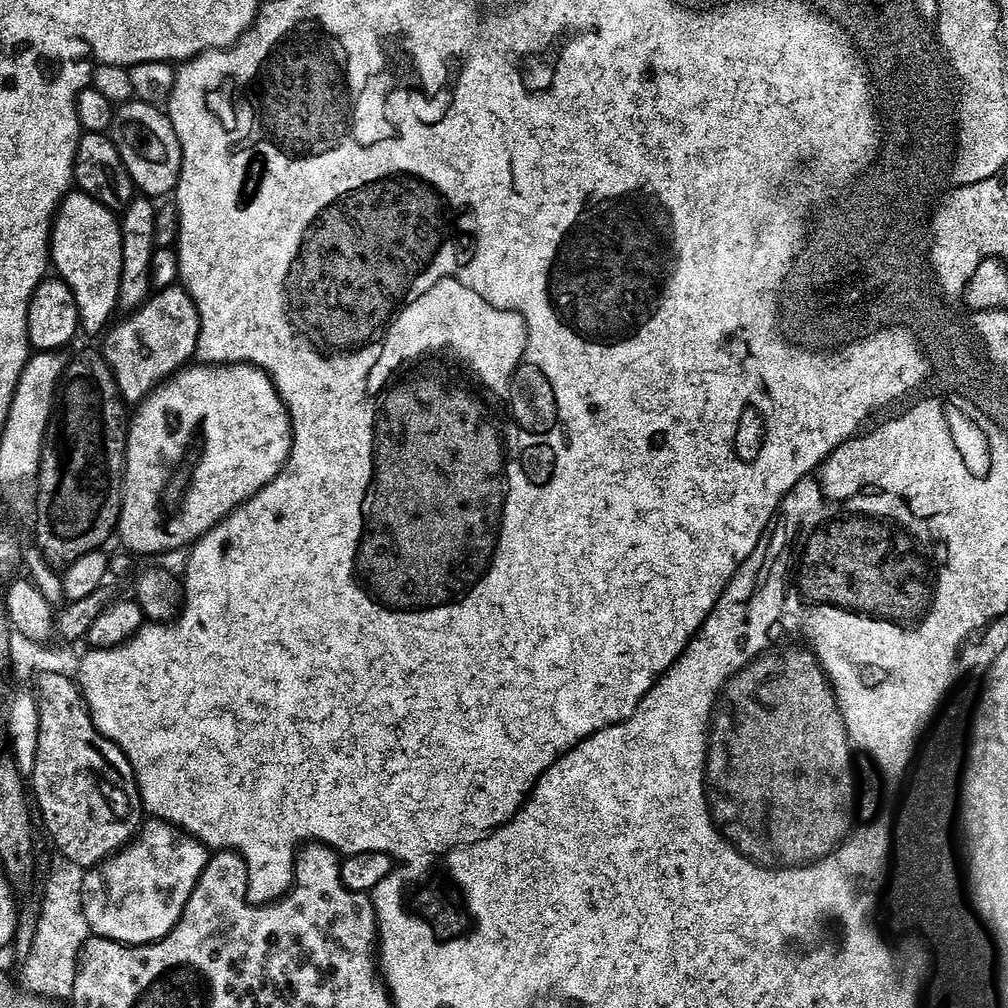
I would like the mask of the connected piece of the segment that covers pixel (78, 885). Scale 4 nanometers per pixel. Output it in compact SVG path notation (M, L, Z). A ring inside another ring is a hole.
M67 862L52 872L48 889L44 892L44 905L40 908L40 921L32 936L32 949L28 961L18 975L19 983L31 996L41 996L53 1002L71 1001L74 982L80 969L80 958L84 944L90 939L88 919L84 913L84 873L85 869Z

